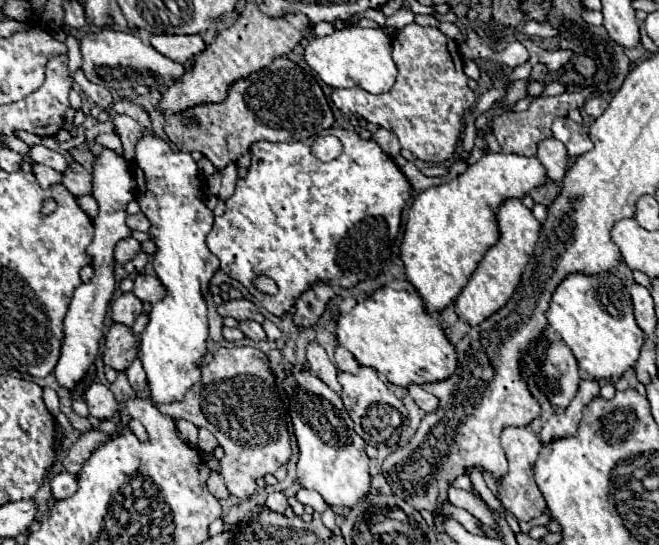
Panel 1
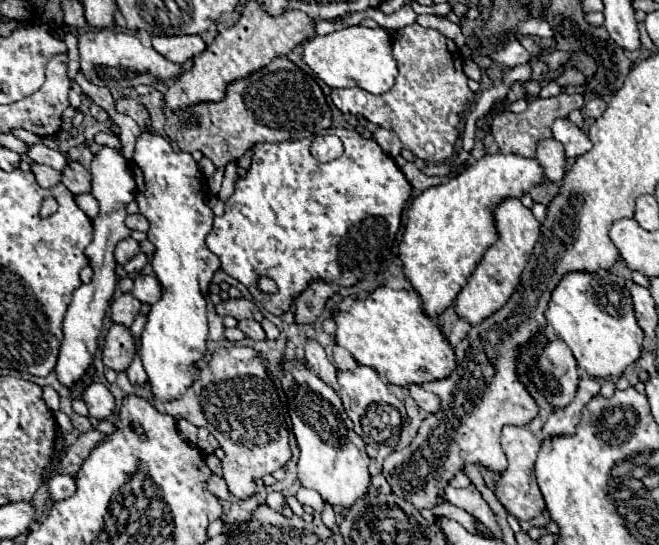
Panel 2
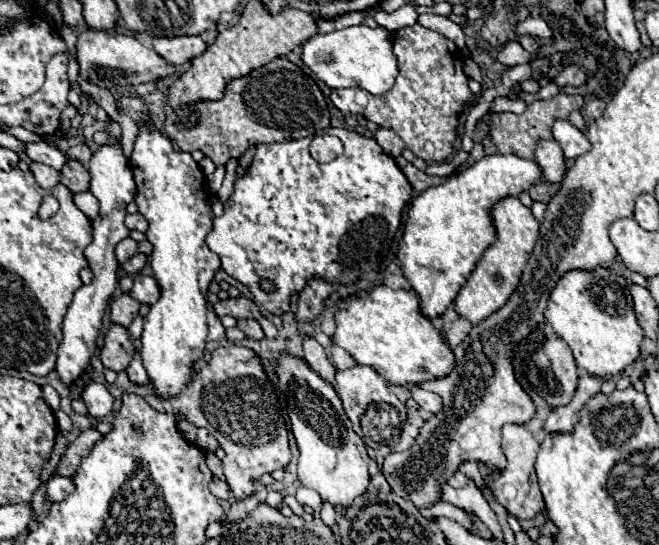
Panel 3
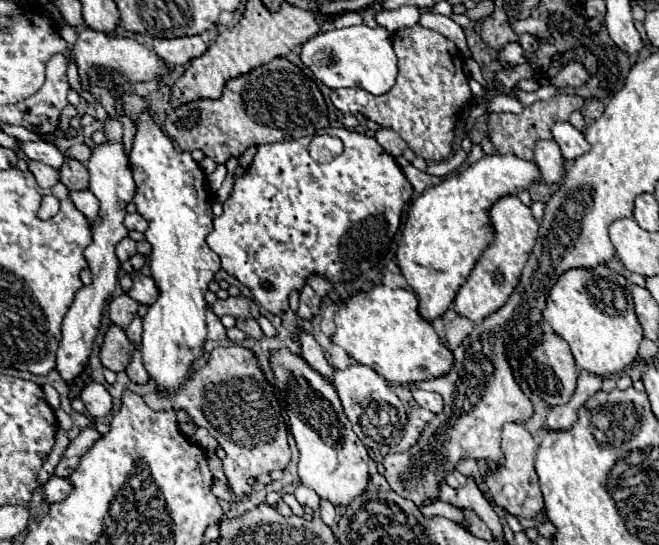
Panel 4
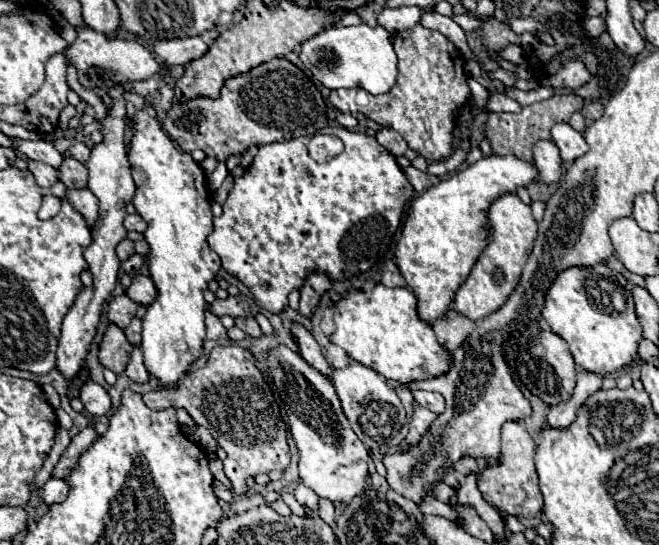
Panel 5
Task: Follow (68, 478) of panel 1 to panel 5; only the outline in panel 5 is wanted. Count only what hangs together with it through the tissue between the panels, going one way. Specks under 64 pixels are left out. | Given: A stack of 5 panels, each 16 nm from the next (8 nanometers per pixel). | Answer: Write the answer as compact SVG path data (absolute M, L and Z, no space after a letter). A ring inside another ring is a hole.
M50 478L40 490L38 490L40 498L44 504L52 506L52 504L58 504L58 502L64 502L66 496L68 496L68 486L64 480L56 480L56 478Z

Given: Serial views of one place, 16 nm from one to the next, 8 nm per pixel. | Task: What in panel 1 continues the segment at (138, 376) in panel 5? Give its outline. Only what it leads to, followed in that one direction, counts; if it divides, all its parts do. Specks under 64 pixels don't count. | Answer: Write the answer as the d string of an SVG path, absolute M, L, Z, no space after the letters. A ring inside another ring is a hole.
M136 358L136 360L130 364L130 368L126 370L126 376L128 376L128 380L130 380L130 384L132 384L134 388L146 388L146 372L144 372L144 368L142 368L140 358Z

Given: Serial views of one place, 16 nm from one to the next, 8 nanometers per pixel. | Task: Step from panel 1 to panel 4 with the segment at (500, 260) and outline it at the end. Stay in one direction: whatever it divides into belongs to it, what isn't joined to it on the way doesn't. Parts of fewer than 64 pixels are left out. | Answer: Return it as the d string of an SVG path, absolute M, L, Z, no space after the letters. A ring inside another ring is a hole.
M502 196L492 204L488 210L490 226L494 230L494 242L488 244L488 248L482 252L480 260L472 268L468 280L460 286L456 298L454 298L454 310L462 316L466 316L472 322L478 322L486 318L488 314L502 308L512 294L512 290L520 282L522 268L534 248L534 242L538 238L538 222L534 224L534 216L530 206L522 204L518 196Z

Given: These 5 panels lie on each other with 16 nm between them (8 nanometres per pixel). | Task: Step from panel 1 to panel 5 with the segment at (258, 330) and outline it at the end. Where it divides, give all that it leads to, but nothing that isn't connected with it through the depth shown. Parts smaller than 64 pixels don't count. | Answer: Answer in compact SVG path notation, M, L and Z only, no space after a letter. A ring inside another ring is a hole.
M252 316L236 318L236 326L238 326L240 330L244 330L248 336L254 336L254 338L260 338L260 336L262 336L262 330L260 330L258 322L256 322Z

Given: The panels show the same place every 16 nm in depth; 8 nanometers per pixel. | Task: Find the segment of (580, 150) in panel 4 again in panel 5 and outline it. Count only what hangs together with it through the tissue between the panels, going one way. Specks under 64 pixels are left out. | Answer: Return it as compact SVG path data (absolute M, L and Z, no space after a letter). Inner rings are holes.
M564 122L556 124L552 128L552 140L558 146L560 156L562 156L564 162L574 162L576 158L580 158L588 152L586 140L570 124L564 124Z

